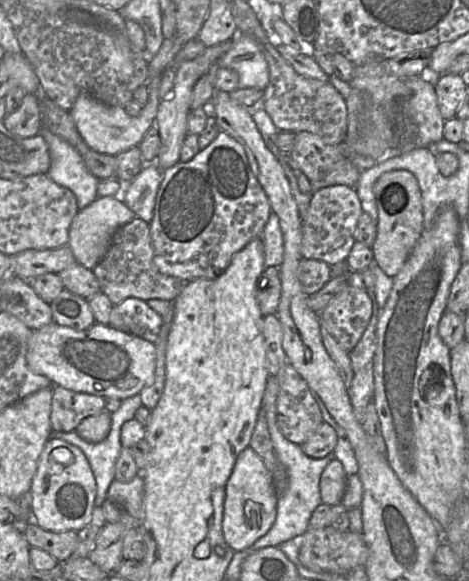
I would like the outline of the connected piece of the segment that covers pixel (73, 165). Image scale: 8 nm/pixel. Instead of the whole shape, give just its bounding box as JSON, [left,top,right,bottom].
[39,128,99,209]

